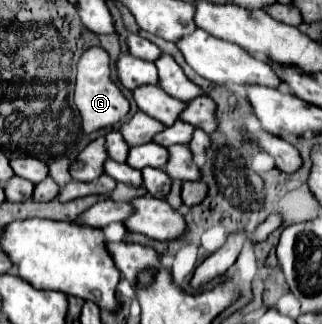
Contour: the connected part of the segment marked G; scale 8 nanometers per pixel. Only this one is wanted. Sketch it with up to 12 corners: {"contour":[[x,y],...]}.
{"contour":[[110,55],[78,63],[74,103],[86,135],[130,111],[112,81]]}

